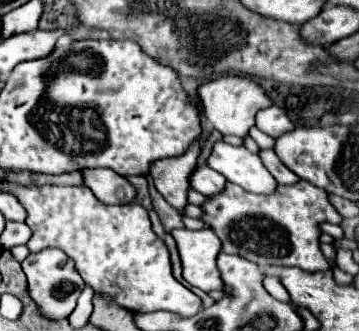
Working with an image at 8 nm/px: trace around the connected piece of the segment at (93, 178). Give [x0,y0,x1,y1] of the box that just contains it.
[82,167,136,205]

